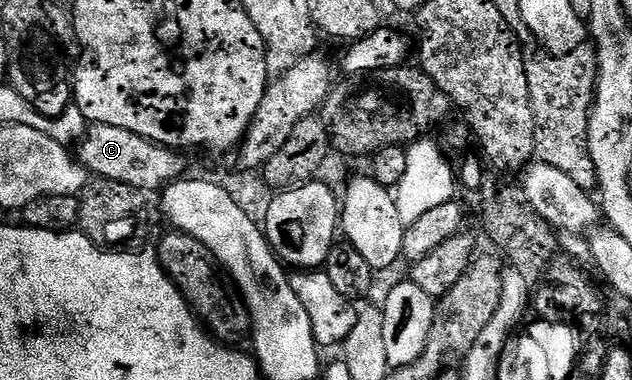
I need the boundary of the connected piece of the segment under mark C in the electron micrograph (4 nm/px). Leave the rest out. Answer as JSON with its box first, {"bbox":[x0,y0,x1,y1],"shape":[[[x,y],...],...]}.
{"bbox":[79,125,185,192],"shape":[[[90,125],[85,130],[83,137],[80,139],[81,154],[79,150],[79,158],[90,175],[106,178],[107,180],[119,180],[123,184],[131,184],[131,188],[142,192],[154,190],[160,191],[171,182],[178,181],[182,177],[185,162],[180,153],[172,150],[169,146],[161,146],[157,142],[147,140],[143,136],[139,136],[135,132],[127,132],[127,128],[115,128],[114,126]]]}

